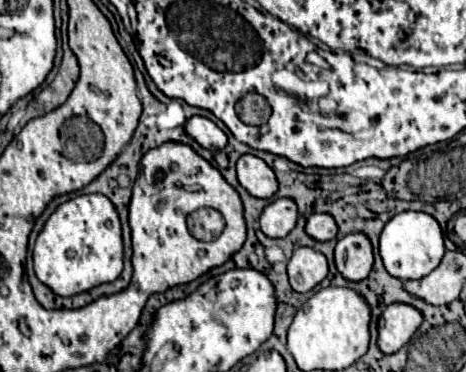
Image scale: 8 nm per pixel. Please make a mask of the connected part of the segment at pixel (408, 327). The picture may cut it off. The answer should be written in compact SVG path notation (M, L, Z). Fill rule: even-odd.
M393 303L389 305L379 319L379 339L377 345L383 353L399 351L421 325L423 315L411 305Z

